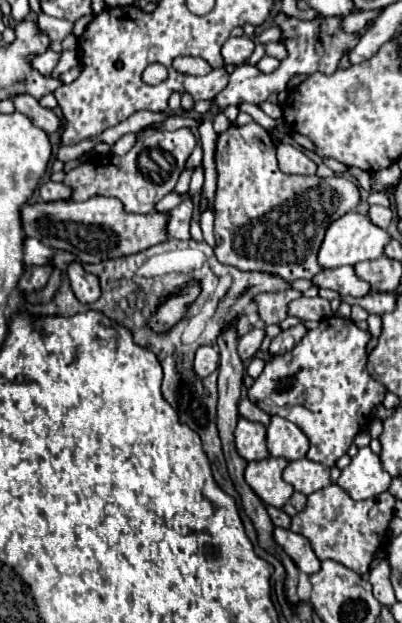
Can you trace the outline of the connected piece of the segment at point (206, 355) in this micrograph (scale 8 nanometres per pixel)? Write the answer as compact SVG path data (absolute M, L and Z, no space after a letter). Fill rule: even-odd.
M202 346L194 356L194 372L198 378L206 378L218 368L218 352L212 346Z

